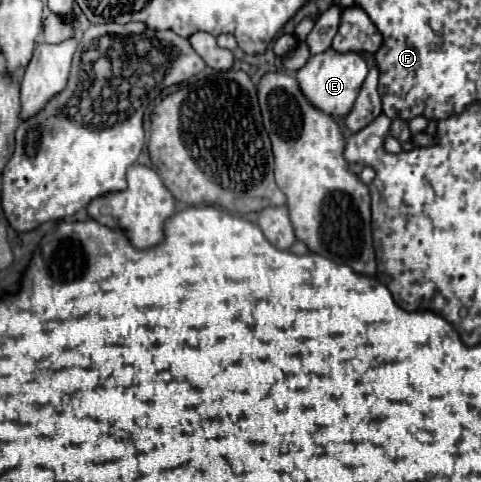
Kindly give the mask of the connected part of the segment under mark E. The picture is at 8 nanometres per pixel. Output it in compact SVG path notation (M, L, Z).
M332 48L322 54L310 56L310 60L300 70L296 70L296 78L302 94L306 94L308 102L314 108L330 116L346 116L350 112L366 74L368 74L368 66L360 54L354 54L354 52L338 54Z

